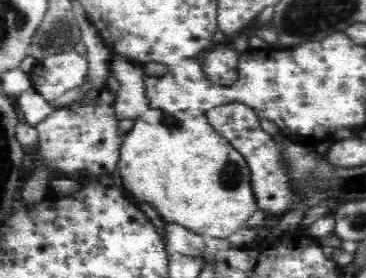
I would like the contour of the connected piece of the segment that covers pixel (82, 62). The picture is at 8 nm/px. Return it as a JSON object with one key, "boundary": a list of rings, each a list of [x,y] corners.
{"boundary":[[[68,49],[38,61],[28,75],[36,92],[53,102],[68,90],[79,87],[85,81],[88,69],[88,59],[74,49]]]}

